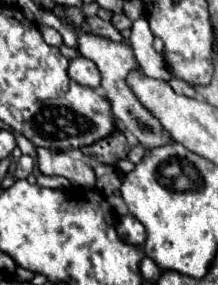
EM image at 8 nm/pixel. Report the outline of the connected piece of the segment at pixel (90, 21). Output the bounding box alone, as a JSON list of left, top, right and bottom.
[86,17,122,41]

